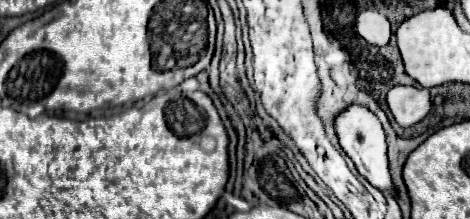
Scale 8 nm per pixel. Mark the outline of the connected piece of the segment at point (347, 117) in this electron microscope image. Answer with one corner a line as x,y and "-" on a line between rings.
352,104
348,106
348,110
344,110
338,118
336,118
336,132
338,132
338,140
340,146
344,148
344,152
352,158
352,162
356,164
358,172
372,184
376,186
380,192
396,196
398,190
392,182
390,170
388,170
388,156
386,156
386,140
384,140
384,130
380,120
364,106

